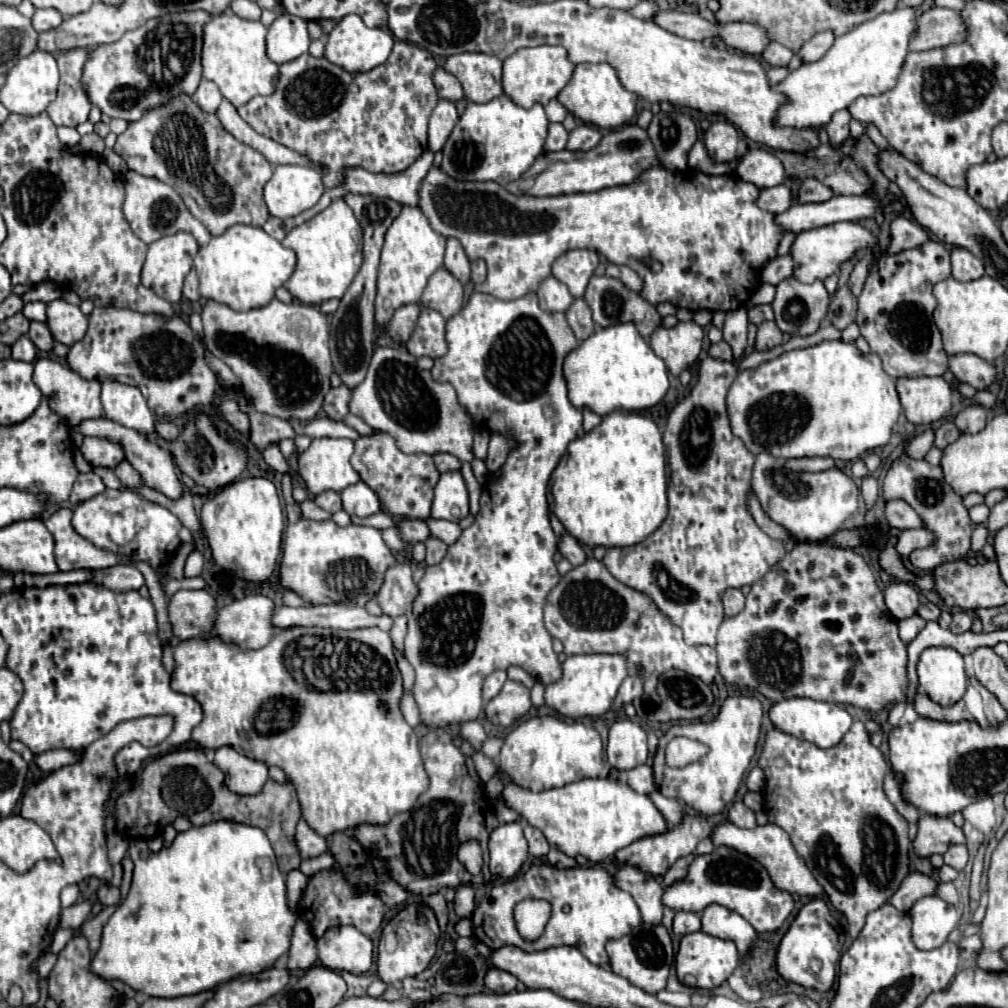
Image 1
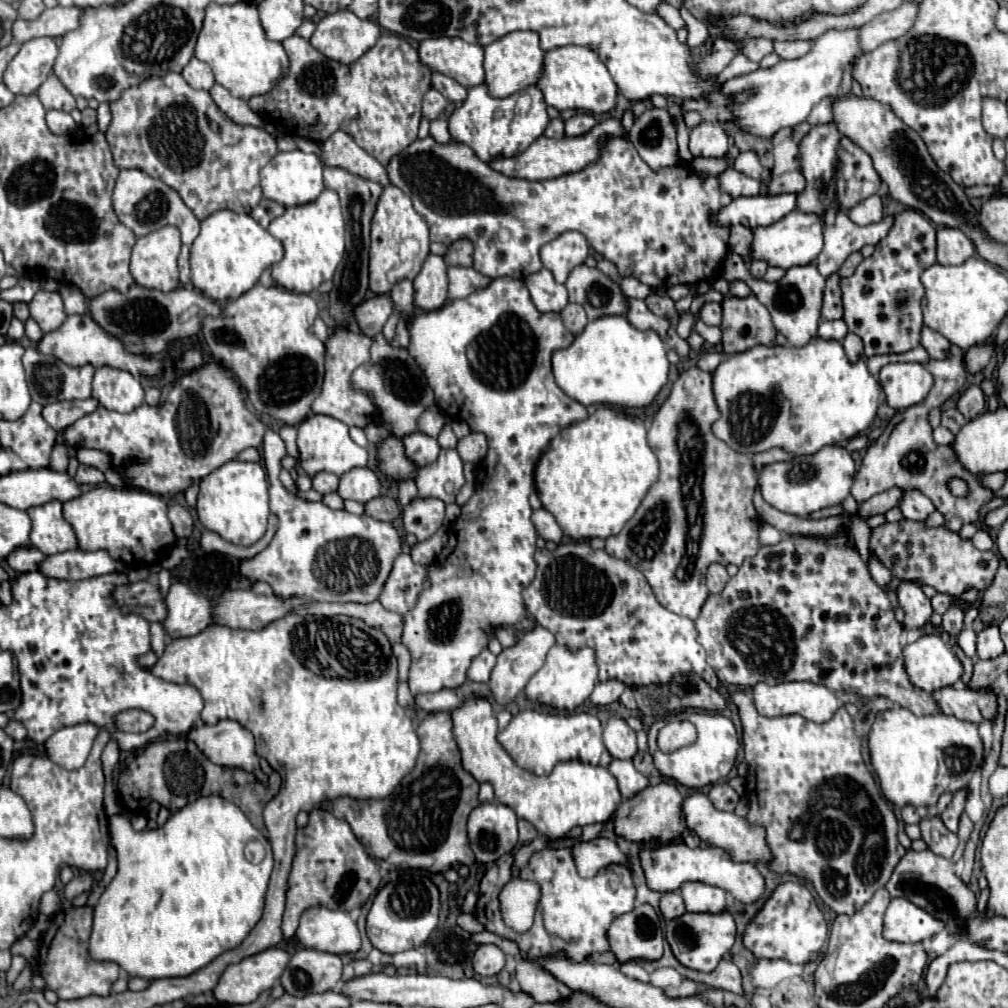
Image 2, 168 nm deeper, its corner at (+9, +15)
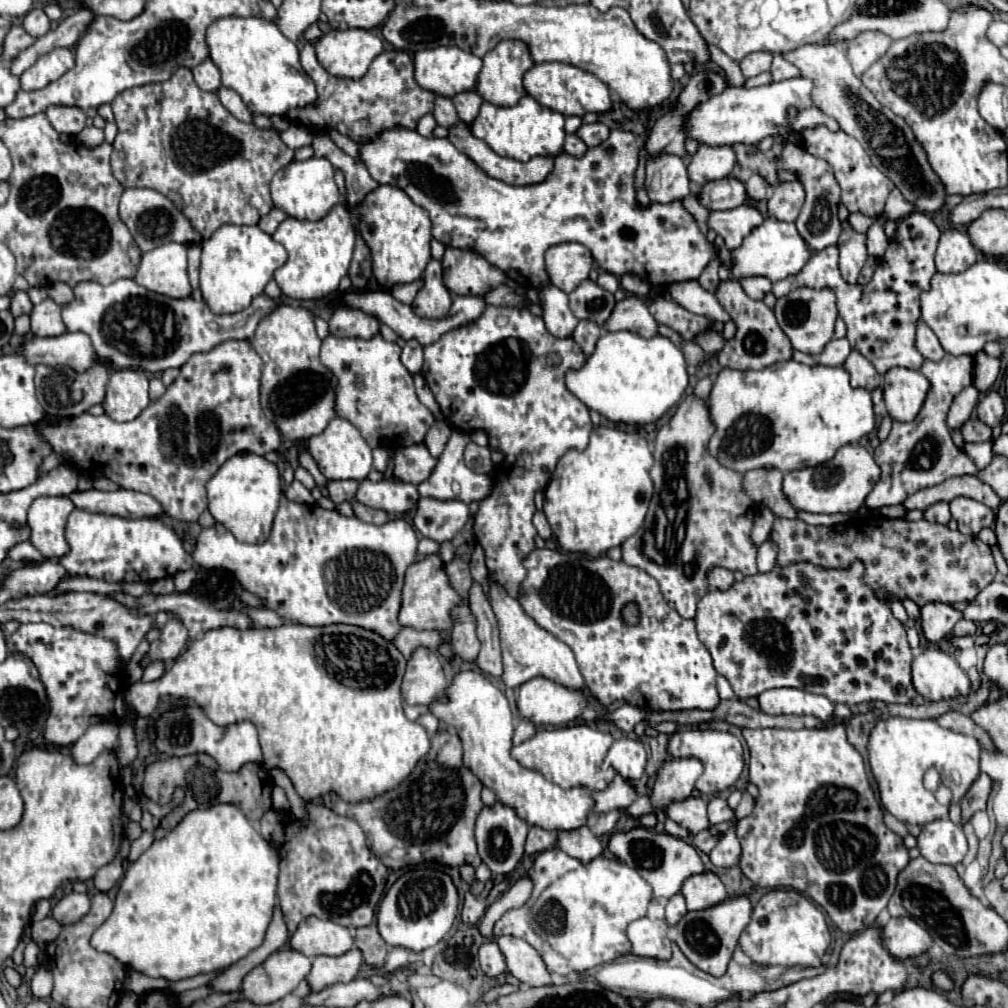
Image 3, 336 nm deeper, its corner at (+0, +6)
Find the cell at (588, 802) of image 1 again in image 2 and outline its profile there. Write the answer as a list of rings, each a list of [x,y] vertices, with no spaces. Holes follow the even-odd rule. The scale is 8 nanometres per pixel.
[[[465,699],[457,709],[451,711],[451,721],[463,759],[463,769],[469,771],[479,783],[491,783],[495,799],[511,807],[519,819],[529,821],[541,835],[557,839],[569,833],[575,825],[585,827],[597,821],[605,823],[617,813],[621,793],[615,777],[605,767],[567,761],[559,763],[551,777],[539,777],[527,769],[521,769],[497,741],[497,719],[489,699]]]

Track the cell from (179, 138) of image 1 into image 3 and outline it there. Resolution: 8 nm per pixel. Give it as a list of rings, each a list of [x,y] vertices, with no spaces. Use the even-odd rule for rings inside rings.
[[[178,68],[166,82],[124,90],[114,98],[112,110],[118,124],[118,136],[112,144],[112,172],[118,182],[124,188],[146,186],[166,194],[190,218],[204,240],[222,224],[256,224],[272,210],[270,180],[282,166],[292,162],[294,150],[280,140],[276,130],[262,130],[236,120],[222,106],[216,92],[204,92],[196,86],[190,70]]]

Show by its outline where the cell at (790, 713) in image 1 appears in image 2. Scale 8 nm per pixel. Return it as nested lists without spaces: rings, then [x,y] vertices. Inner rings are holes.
[[[757,683],[753,687],[753,703],[761,715],[767,717],[779,717],[779,715],[801,715],[815,723],[825,723],[833,717],[833,713],[839,709],[839,701],[833,691],[829,691],[823,685],[815,683],[779,683],[779,685],[767,685]]]

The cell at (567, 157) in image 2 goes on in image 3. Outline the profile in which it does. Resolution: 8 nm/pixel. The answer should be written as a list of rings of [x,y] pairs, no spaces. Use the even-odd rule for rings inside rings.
[[[458,122],[448,128],[448,140],[458,146],[464,154],[468,154],[486,174],[498,178],[512,186],[528,186],[540,184],[548,178],[554,168],[554,156],[534,156],[530,162],[518,162],[514,158],[502,158],[494,154],[482,140],[474,138],[470,126],[466,122]]]

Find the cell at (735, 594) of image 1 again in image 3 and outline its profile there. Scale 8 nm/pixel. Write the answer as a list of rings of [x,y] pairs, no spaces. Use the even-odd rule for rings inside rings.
[[[714,568],[708,574],[710,590],[728,590],[734,584],[734,574],[726,568]]]

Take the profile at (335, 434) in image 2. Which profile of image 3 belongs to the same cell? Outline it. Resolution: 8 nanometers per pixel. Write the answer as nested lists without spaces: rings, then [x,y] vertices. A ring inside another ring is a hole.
[[[332,418],[326,430],[308,440],[308,450],[316,460],[326,480],[364,480],[372,468],[372,448],[364,442],[360,432],[344,418]]]

